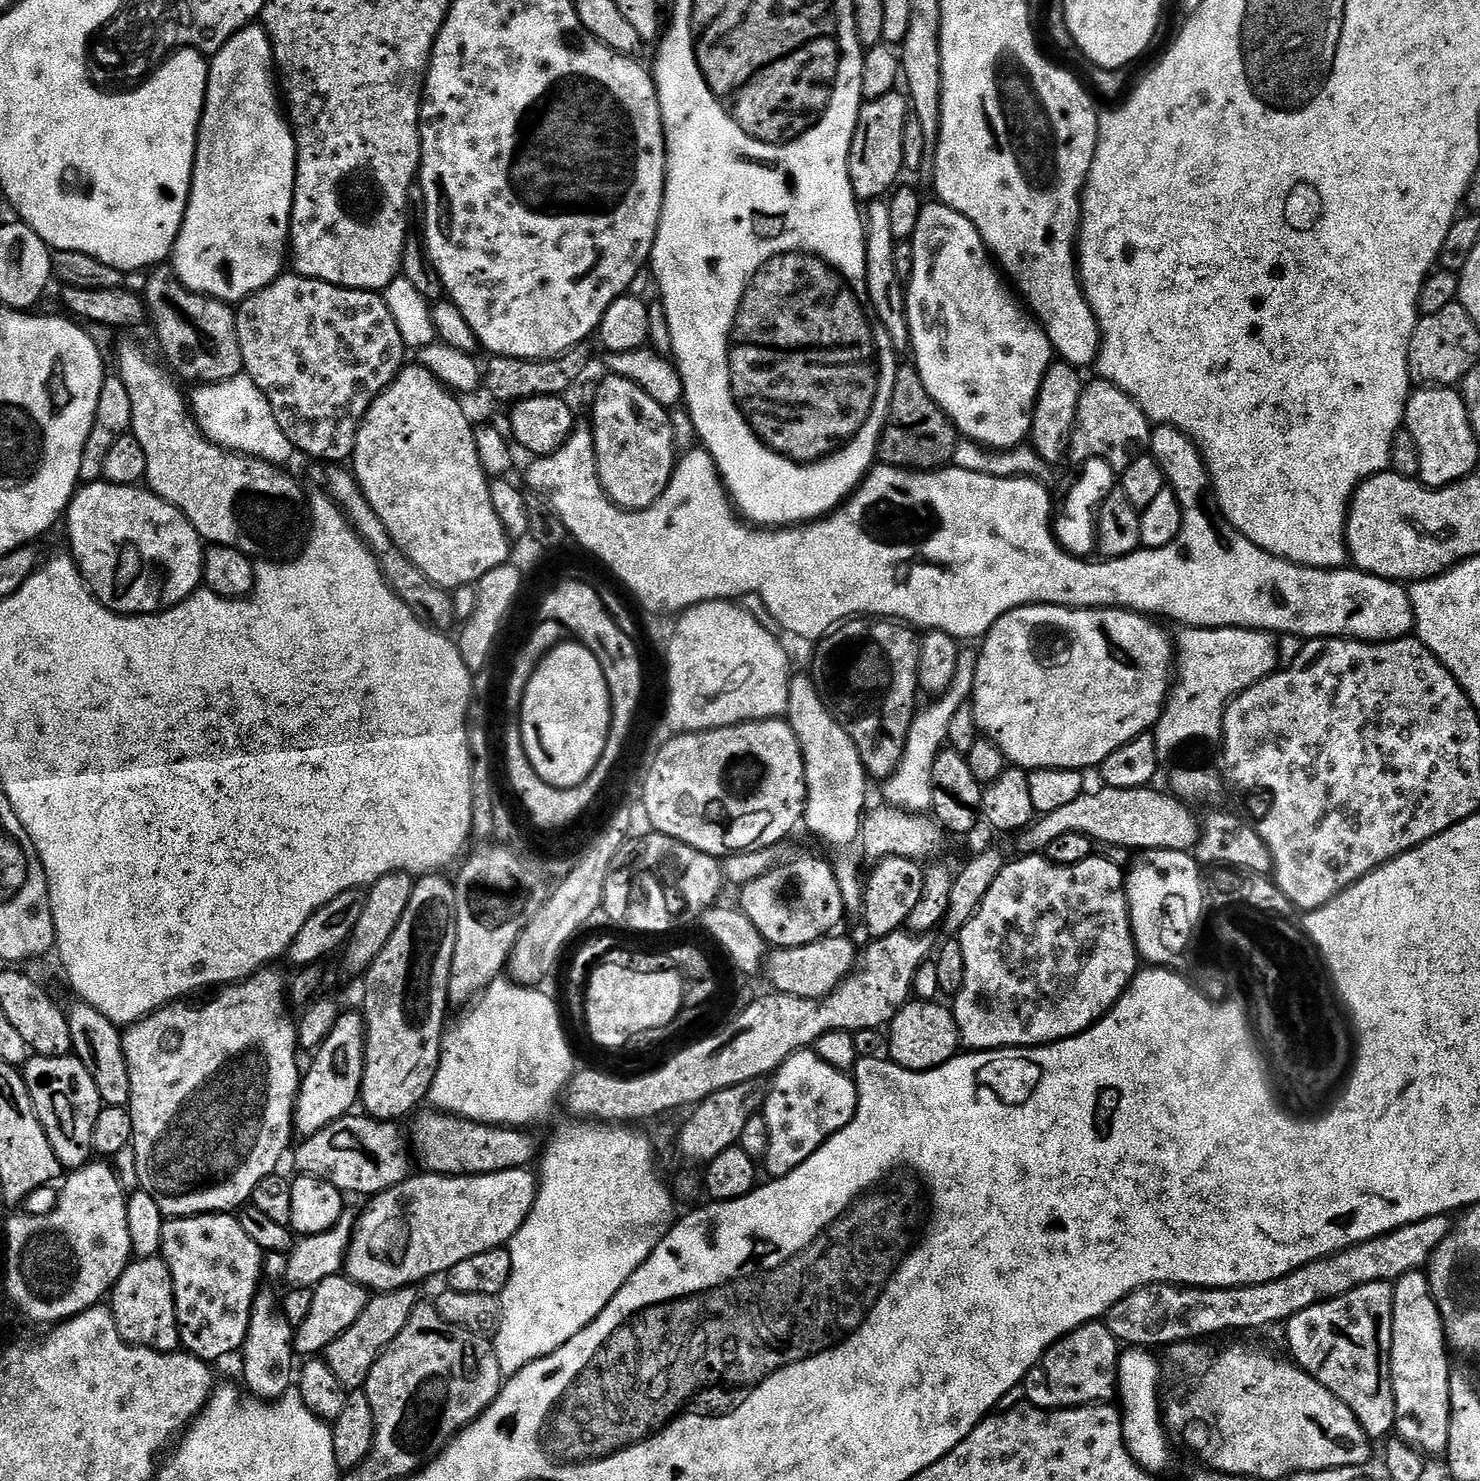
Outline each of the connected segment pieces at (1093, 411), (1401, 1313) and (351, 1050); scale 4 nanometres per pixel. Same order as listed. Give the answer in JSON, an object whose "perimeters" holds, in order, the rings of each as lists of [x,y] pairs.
{"perimeters":[[[[1099,378],[1093,379],[1094,382],[1085,383],[1084,393],[1078,402],[1078,414],[1076,415],[1076,430],[1072,433],[1071,459],[1078,462],[1085,462],[1090,459],[1105,457],[1112,465],[1116,474],[1124,472],[1130,462],[1134,462],[1138,457],[1145,455],[1149,451],[1152,442],[1153,425],[1146,418],[1146,414],[1136,405],[1130,397],[1118,386]]],[[[1423,1271],[1406,1274],[1394,1284],[1392,1307],[1392,1389],[1396,1399],[1395,1435],[1428,1458],[1440,1458],[1447,1453],[1450,1438],[1450,1349],[1444,1334],[1444,1320],[1432,1297],[1428,1277]]],[[[341,1011],[334,1022],[330,1034],[315,1049],[312,1065],[307,1065],[300,1082],[300,1092],[296,1095],[294,1132],[297,1137],[313,1136],[335,1120],[357,1107],[360,1087],[364,1077],[364,1017],[359,1011]]]]}

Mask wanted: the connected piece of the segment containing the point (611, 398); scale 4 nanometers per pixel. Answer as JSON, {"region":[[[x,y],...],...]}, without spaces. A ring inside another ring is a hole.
{"region":[[[613,374],[605,375],[604,381],[599,381],[592,404],[592,425],[590,431],[594,438],[594,450],[596,451],[596,465],[598,466],[598,478],[602,490],[613,504],[629,512],[641,512],[644,508],[654,506],[658,498],[668,488],[678,463],[678,451],[676,452],[676,432],[672,429],[672,420],[669,409],[654,400],[641,386],[624,377]]]}

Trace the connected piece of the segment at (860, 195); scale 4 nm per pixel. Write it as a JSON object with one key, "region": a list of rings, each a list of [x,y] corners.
{"region":[[[900,90],[882,94],[882,98],[869,100],[861,107],[848,159],[848,173],[857,201],[879,201],[897,187],[896,179],[899,178],[900,172],[905,171],[902,134],[906,134],[906,122],[909,119],[910,101]]]}

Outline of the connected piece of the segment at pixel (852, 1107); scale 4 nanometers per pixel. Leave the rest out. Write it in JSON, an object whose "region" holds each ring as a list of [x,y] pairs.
{"region":[[[801,1050],[786,1058],[771,1077],[762,1109],[766,1127],[770,1130],[770,1146],[762,1161],[763,1171],[765,1168],[769,1172],[767,1175],[777,1180],[802,1166],[818,1146],[852,1121],[857,1106],[856,1081],[847,1071],[823,1061],[814,1050]]]}

